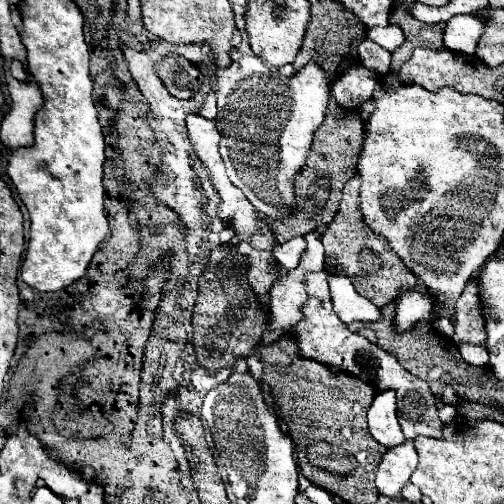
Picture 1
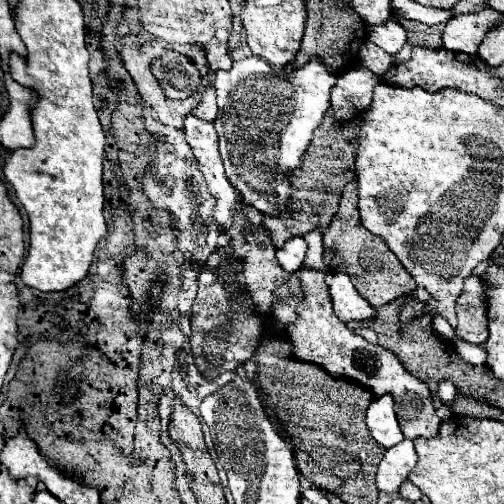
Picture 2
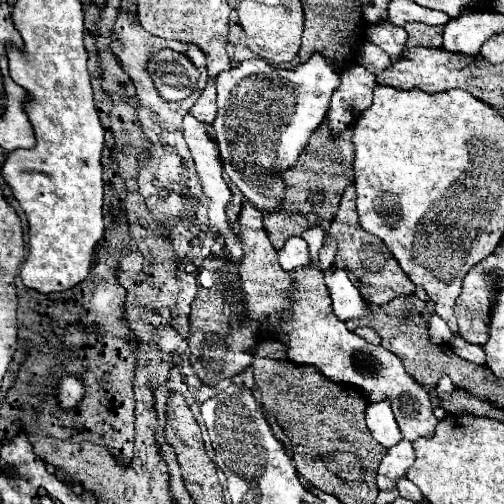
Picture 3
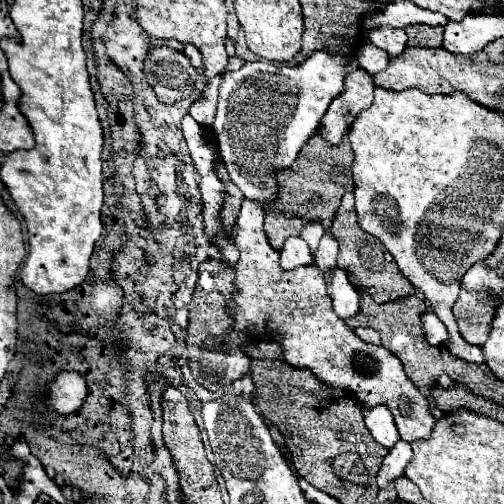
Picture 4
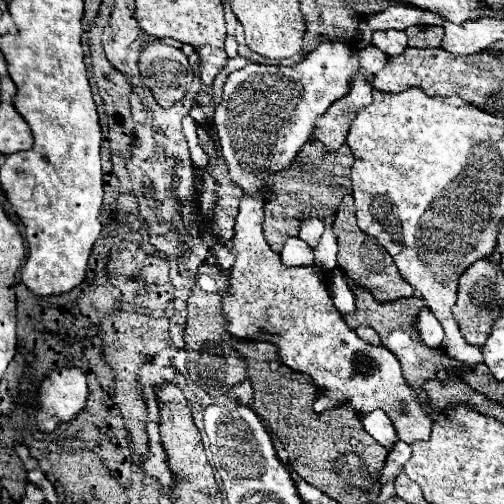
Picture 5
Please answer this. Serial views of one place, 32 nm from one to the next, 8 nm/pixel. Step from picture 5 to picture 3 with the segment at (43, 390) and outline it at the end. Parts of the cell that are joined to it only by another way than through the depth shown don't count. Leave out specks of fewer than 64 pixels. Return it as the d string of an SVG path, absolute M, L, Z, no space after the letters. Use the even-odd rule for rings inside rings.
M64 376L58 384L58 404L62 408L72 408L76 406L76 402L80 402L84 390L82 390L82 382L76 376Z

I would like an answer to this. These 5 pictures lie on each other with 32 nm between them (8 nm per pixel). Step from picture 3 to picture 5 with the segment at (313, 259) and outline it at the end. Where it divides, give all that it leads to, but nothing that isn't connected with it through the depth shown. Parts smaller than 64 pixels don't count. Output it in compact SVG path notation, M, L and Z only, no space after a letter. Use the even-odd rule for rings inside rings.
M312 218L312 220L306 220L304 226L300 228L300 238L310 246L310 248L316 248L318 246L318 240L324 232L324 222L318 220L318 218Z

